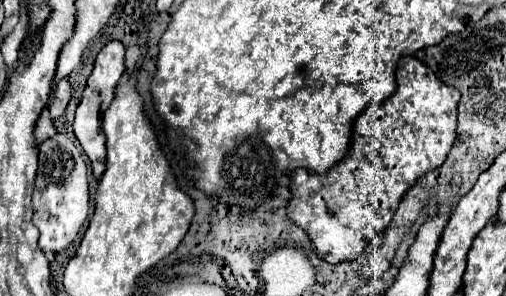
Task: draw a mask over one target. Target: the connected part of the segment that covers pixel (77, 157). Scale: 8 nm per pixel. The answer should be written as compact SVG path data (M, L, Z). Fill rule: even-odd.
M57 133L39 147L39 169L33 191L33 225L39 229L39 249L49 255L63 253L77 237L89 211L89 183L83 151L75 139Z

